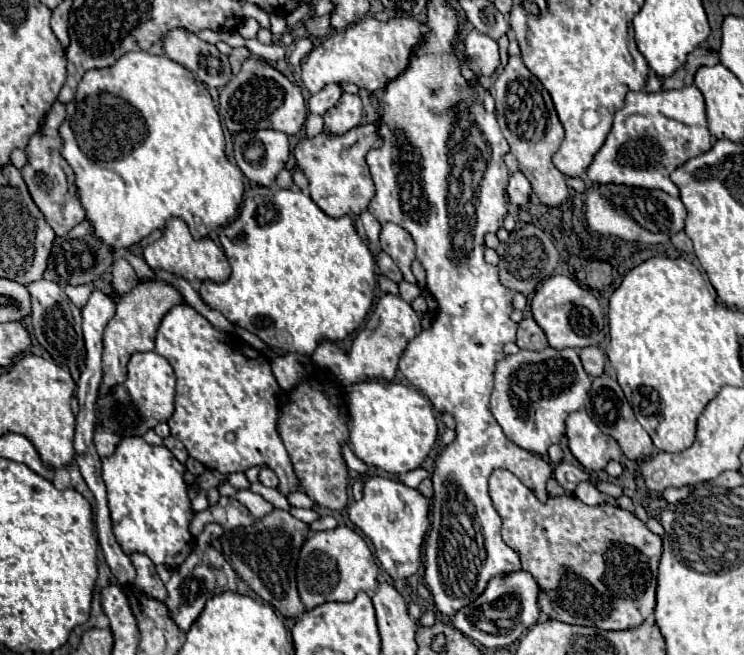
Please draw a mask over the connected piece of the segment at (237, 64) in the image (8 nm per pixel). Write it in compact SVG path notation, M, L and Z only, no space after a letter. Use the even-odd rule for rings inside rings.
M236 47L236 49L232 49L232 53L230 53L229 61L230 65L232 65L232 73L236 75L239 73L242 61L246 59L246 57L250 57L250 51L246 49L246 47Z

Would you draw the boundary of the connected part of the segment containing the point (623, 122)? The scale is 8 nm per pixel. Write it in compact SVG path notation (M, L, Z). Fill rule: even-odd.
M694 85L658 93L630 91L626 95L626 105L616 111L612 131L594 155L586 175L596 185L614 183L662 189L672 197L678 197L680 189L670 181L670 173L688 159L706 153L710 147L712 135L706 125L704 97Z

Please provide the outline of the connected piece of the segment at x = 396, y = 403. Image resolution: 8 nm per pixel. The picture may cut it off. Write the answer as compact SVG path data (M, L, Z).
M364 381L346 387L344 393L346 407L350 411L350 445L358 459L366 465L374 465L388 473L406 473L422 465L422 461L432 451L438 437L438 423L432 413L430 401L420 395L416 389L406 387L396 381Z

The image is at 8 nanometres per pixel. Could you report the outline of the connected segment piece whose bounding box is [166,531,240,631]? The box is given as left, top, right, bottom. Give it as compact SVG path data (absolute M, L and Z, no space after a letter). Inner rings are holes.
M204 531L198 539L196 539L196 547L194 551L190 553L190 557L178 567L172 571L172 577L170 581L166 583L166 589L168 589L168 599L166 599L166 605L168 609L172 611L172 617L176 619L178 627L188 631L188 627L200 617L200 611L204 611L204 603L212 597L212 595L218 595L218 593L224 593L224 591L234 591L238 593L238 573L234 571L234 567L224 559L224 555L214 549L210 545L210 537L206 535L208 531Z

